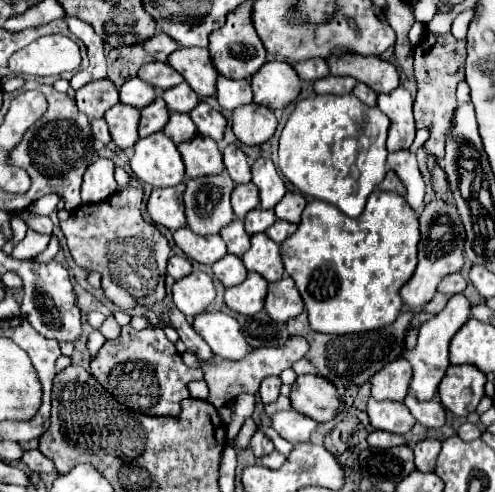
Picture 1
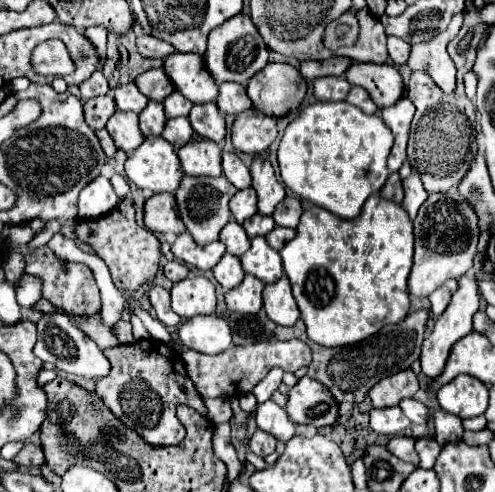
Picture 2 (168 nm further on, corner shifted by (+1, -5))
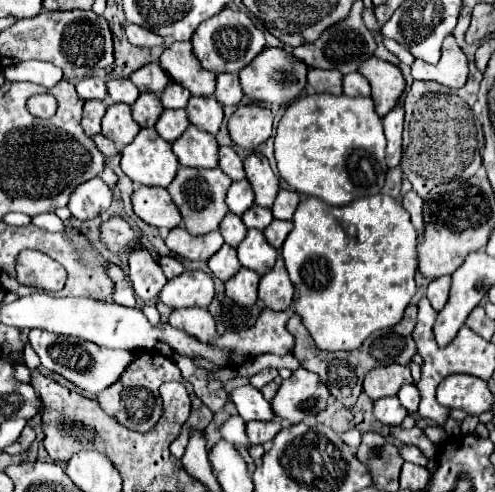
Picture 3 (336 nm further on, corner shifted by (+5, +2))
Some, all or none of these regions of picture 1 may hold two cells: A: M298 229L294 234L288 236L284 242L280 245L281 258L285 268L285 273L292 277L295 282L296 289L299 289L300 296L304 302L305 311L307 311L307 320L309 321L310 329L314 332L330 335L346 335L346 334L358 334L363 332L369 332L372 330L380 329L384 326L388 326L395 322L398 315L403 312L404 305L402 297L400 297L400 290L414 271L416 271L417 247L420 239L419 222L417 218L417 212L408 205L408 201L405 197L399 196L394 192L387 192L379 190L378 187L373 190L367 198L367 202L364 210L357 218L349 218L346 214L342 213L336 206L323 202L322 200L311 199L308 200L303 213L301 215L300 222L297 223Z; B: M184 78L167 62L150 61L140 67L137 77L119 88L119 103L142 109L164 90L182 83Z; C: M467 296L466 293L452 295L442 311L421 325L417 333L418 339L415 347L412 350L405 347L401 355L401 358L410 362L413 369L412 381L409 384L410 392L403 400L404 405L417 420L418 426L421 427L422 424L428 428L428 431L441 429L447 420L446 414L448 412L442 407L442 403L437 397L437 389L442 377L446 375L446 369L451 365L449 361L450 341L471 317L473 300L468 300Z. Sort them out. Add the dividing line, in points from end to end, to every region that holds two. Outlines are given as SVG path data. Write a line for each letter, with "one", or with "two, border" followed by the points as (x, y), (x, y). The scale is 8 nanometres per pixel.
A: one
B: two, border (136, 77), (146, 81), (159, 93)
C: two, border (410, 392), (419, 399), (437, 397)

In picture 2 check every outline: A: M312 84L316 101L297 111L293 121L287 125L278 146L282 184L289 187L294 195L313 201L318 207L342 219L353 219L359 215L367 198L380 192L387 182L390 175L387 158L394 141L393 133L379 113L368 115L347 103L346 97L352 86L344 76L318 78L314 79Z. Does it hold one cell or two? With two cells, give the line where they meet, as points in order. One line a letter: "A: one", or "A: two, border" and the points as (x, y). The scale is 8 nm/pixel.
A: two, border (316, 100), (331, 101), (346, 100)

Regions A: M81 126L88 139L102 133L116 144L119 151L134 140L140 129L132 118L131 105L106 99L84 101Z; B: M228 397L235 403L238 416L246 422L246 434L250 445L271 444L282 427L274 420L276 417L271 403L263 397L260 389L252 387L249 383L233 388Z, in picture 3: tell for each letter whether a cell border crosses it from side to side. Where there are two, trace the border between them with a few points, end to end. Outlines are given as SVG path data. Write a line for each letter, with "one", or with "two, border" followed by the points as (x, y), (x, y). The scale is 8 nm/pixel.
A: two, border (109, 102), (100, 121), (102, 132)
B: two, border (273, 419), (251, 420), (246, 423)

